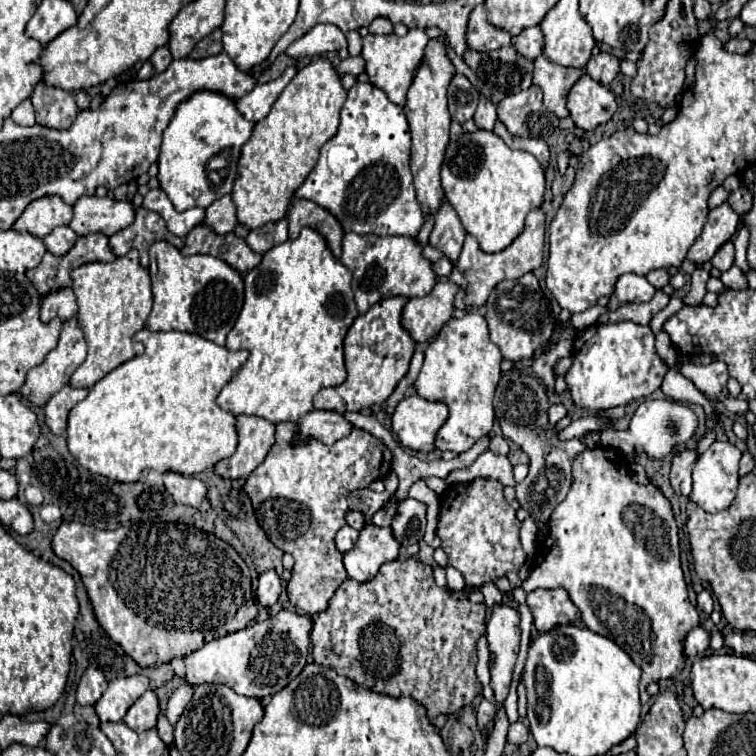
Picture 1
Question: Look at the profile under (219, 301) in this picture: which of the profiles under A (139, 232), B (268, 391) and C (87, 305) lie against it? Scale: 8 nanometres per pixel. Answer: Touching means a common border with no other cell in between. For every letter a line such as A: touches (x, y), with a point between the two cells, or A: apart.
A: touches (157, 241)
B: touches (240, 310)
C: touches (152, 296)

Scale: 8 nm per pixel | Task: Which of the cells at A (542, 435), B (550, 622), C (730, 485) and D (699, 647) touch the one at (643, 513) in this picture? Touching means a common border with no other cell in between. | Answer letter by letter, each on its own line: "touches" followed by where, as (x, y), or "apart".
A: touches (571, 468)
B: touches (568, 595)
C: apart
D: touches (684, 640)

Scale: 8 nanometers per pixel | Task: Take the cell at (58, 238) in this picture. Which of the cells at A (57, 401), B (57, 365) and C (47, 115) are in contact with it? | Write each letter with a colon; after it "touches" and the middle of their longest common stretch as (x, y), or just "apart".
A: apart
B: apart
C: apart

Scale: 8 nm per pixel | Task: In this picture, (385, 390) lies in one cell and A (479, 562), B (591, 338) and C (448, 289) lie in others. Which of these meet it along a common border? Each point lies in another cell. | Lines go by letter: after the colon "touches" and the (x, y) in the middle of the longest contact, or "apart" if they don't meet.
A: apart
B: apart
C: touches (402, 324)

